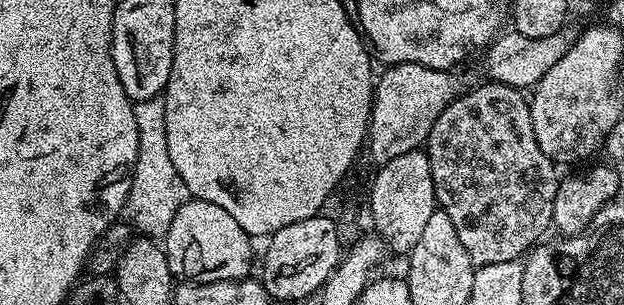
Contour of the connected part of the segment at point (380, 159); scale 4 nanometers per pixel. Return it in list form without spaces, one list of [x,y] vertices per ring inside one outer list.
[[[395,64],[384,69],[385,73],[375,80],[373,108],[369,112],[369,131],[367,133],[367,152],[373,155],[374,165],[380,166],[391,162],[391,158],[399,158],[399,154],[418,151],[428,141],[431,126],[435,126],[435,118],[443,114],[443,110],[458,95],[459,89],[453,81],[453,72],[435,70],[418,64]]]

